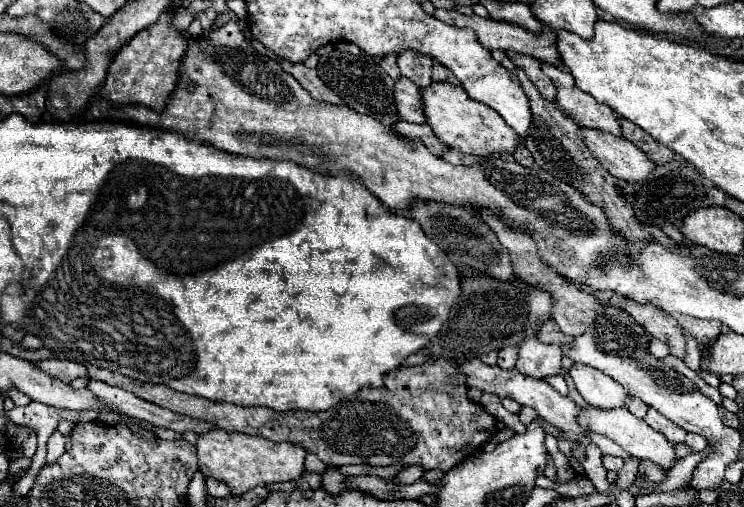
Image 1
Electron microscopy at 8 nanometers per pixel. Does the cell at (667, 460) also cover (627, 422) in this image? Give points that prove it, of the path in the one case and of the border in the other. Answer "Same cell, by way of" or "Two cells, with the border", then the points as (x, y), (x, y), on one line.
Same cell, by way of (647, 442)

